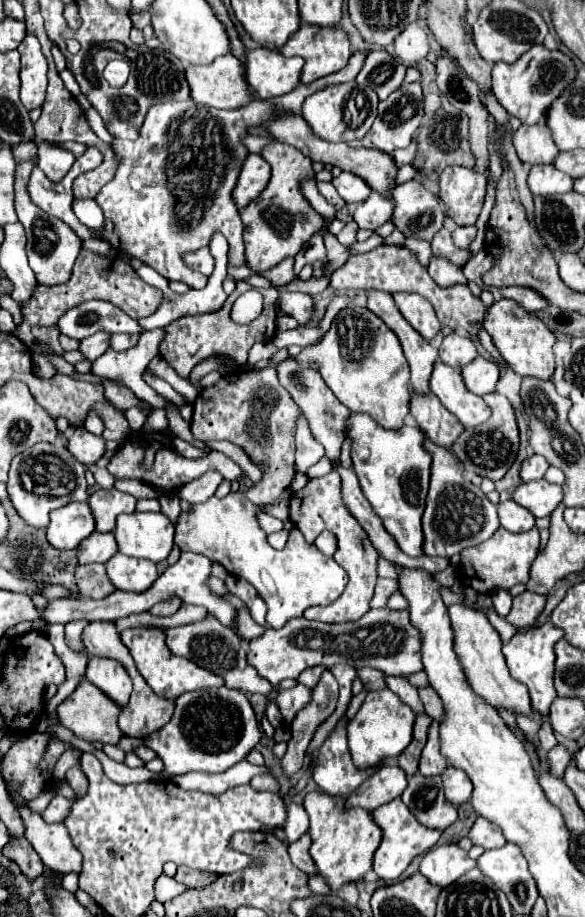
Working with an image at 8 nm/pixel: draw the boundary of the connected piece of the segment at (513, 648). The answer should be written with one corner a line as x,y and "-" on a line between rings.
545,622
545,626
541,628
527,628
527,630
519,630
505,646
503,646
503,656
507,660
507,666
511,670
511,674
523,682
529,688
529,696
531,696
531,708
533,712
547,716
549,714
549,706
551,702
557,698
555,686
553,686
553,668
555,668
555,654
553,654
553,646
557,640
563,638
563,630
559,630
557,626
553,626
551,622

